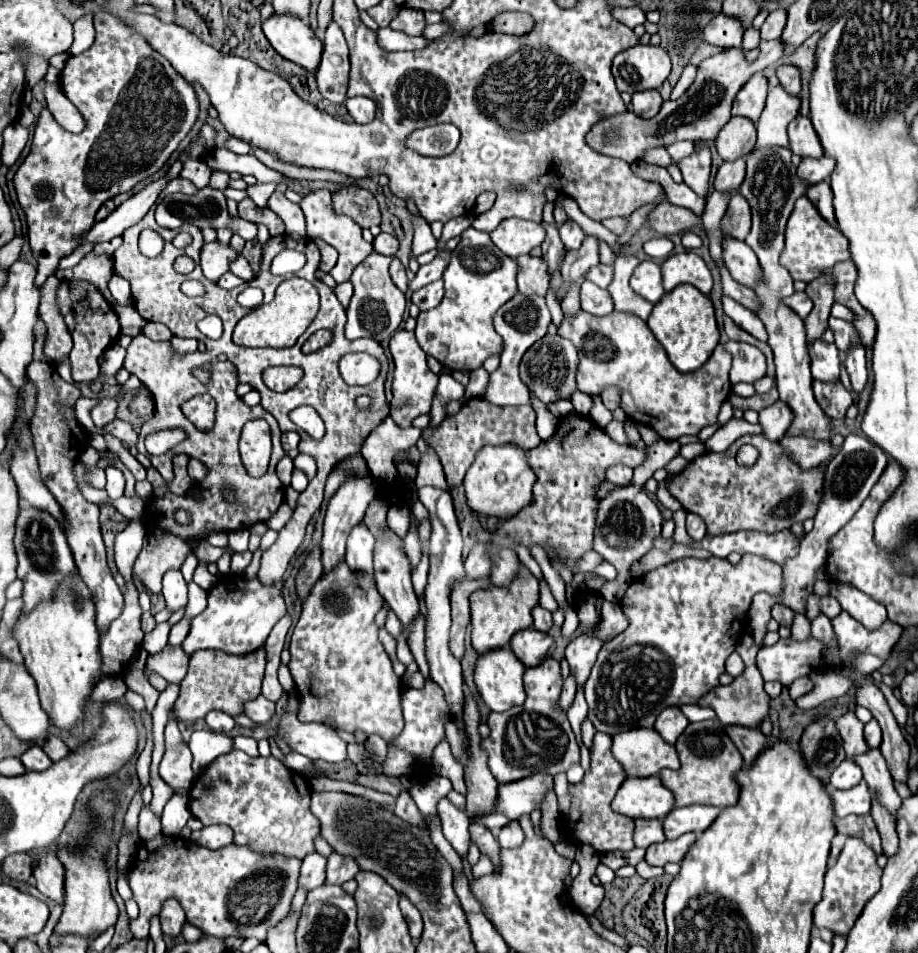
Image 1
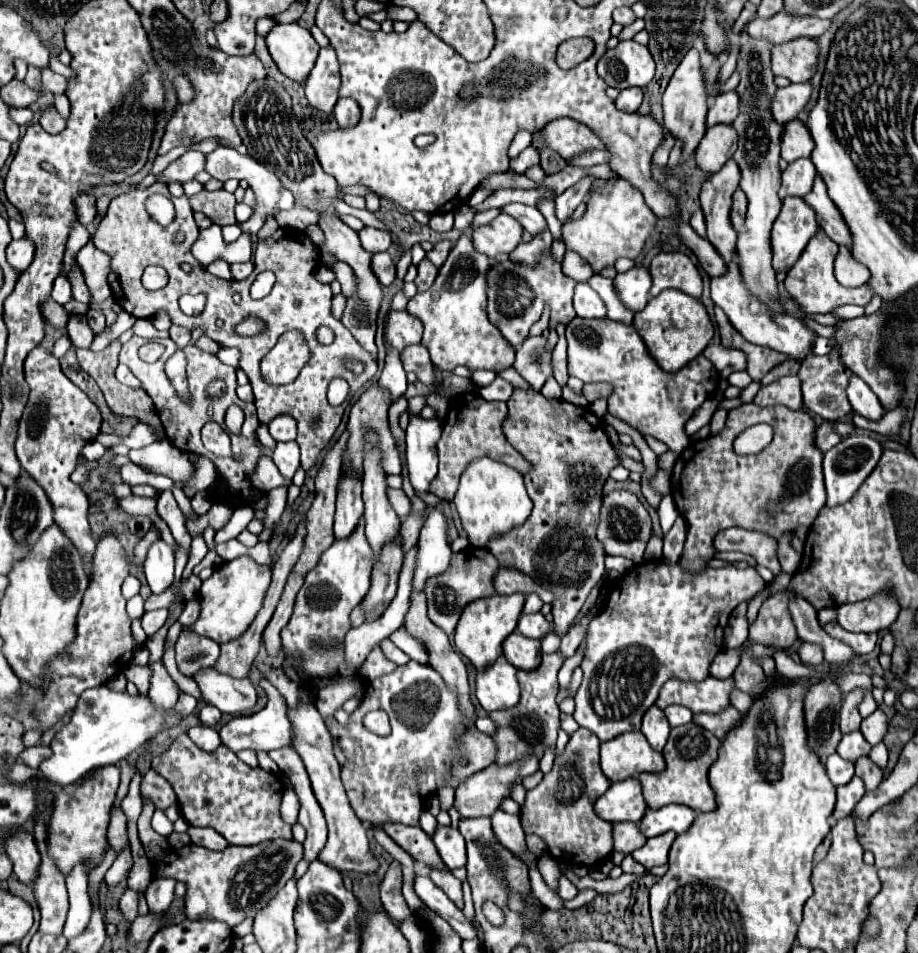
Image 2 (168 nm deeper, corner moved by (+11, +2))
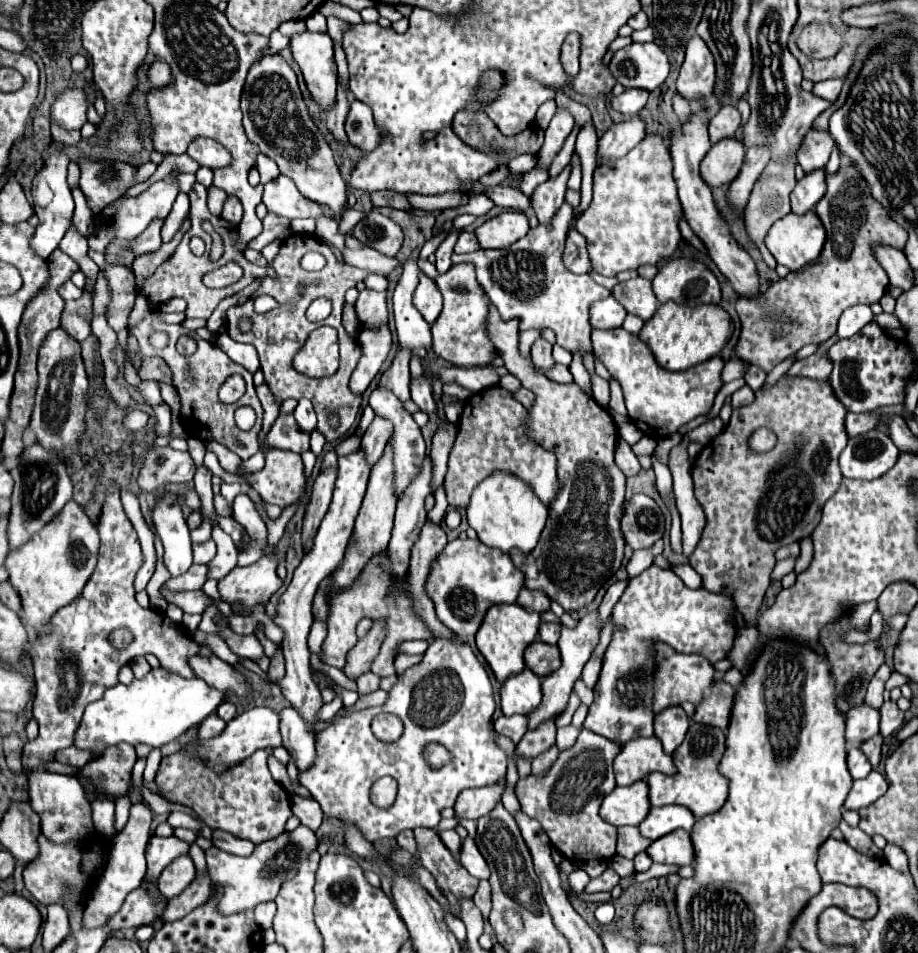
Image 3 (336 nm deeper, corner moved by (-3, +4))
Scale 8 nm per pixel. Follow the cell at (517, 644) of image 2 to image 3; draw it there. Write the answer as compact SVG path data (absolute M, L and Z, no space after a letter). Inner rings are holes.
M540 640L532 642L526 648L524 660L526 660L526 668L530 668L540 678L544 678L544 676L552 674L556 668L560 668L558 646L548 646L548 644L540 642Z

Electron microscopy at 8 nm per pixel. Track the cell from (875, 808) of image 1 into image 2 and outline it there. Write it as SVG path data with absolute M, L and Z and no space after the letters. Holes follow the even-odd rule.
M860 758L860 760L856 762L856 776L862 778L866 792L876 790L876 788L880 786L882 778L884 778L882 770L880 770L870 758Z

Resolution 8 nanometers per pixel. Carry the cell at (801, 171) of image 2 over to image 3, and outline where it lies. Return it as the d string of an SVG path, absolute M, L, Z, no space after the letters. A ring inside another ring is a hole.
M816 170L816 172L806 174L790 194L792 212L794 214L810 212L818 204L818 200L824 196L824 192L826 192L826 174L824 174L824 170Z

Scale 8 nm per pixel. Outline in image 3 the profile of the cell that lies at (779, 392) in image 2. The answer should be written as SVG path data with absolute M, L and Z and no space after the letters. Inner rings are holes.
M812 354L800 358L788 370L788 374L792 376L806 376L812 380L828 380L830 372L832 372L832 360L828 360L828 354Z

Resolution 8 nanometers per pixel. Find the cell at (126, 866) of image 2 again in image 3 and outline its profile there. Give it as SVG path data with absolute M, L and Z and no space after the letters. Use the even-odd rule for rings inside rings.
M154 748L147 757L147 763L143 772L143 779L147 782L154 781L156 772L162 759L160 748Z

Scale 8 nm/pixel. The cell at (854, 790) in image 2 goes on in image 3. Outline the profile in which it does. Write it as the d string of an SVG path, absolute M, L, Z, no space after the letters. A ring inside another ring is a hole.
M872 770L866 778L854 780L854 786L848 792L848 798L844 802L844 808L846 810L860 810L860 808L872 804L876 798L880 798L886 792L886 788L888 788L886 778L880 772Z

